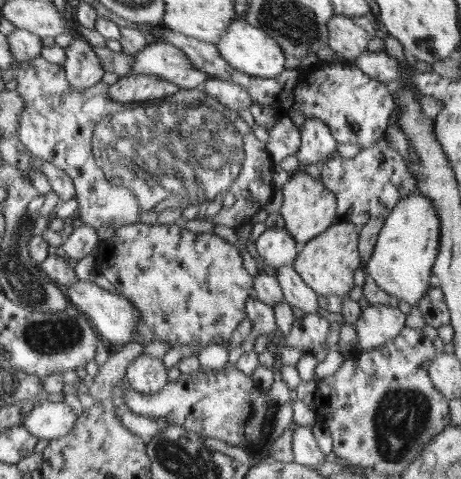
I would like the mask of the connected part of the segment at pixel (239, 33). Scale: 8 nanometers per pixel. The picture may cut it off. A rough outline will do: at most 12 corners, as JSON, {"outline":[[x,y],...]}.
{"outline":[[242,16],[215,45],[234,71],[286,70],[279,43]]}

